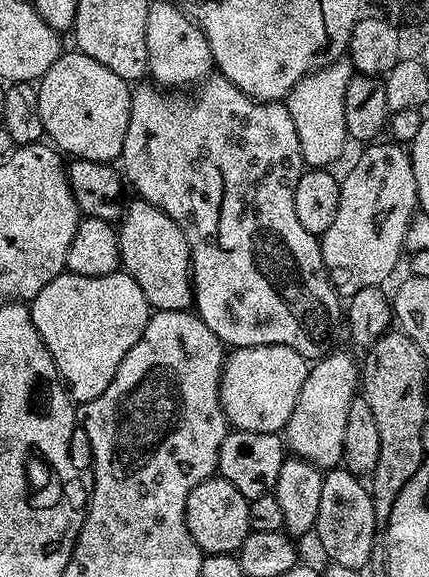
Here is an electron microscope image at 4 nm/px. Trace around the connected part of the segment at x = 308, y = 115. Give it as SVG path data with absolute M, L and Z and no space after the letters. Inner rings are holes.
M348 56L324 65L308 73L284 98L283 104L291 115L291 123L295 123L295 131L299 135L301 159L309 167L329 167L332 161L345 149L345 141L350 140L345 118L345 100L347 99L347 83L355 75L353 64Z

